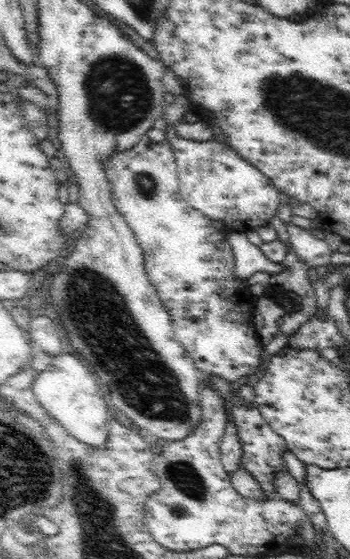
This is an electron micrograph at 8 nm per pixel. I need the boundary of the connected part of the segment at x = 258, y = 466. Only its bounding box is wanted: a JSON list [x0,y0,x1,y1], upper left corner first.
[209,374,288,496]

